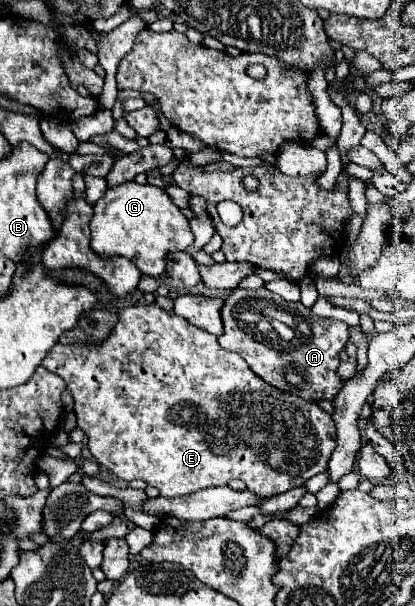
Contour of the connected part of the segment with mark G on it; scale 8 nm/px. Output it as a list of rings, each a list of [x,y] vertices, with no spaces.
[[[134,180],[124,182],[122,186],[110,186],[106,194],[94,204],[90,232],[90,246],[96,254],[104,258],[116,254],[126,256],[140,268],[142,274],[154,278],[164,272],[170,252],[186,250],[194,242],[188,218],[174,202],[170,202],[166,190],[152,184],[138,184]]]

